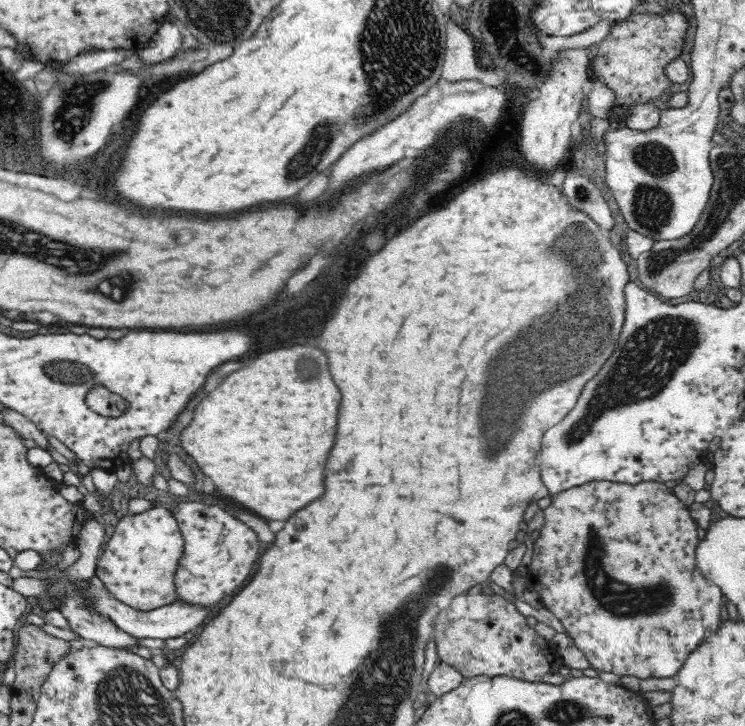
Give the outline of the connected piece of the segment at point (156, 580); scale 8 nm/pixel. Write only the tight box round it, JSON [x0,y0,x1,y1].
[95,506,184,612]

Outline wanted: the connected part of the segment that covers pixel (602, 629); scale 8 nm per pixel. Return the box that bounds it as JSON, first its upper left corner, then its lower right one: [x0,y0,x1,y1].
[528,481,722,679]

